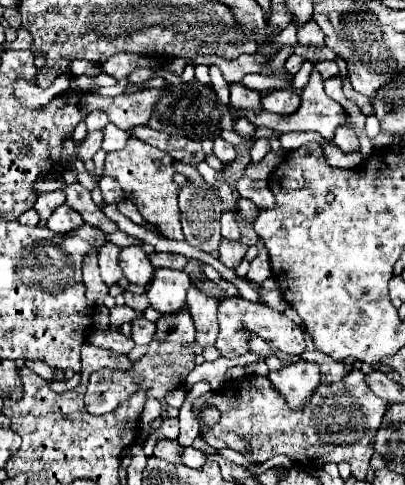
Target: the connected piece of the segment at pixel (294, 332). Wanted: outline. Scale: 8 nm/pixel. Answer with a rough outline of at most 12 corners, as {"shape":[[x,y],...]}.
{"shape":[[243,299],[219,305],[215,347],[247,353],[251,335],[301,355],[303,331],[283,313]]}

